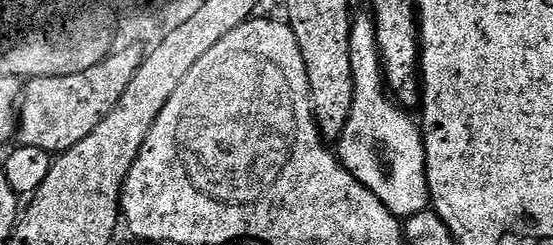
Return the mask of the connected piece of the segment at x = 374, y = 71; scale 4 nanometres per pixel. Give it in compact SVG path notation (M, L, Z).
M373 16L353 18L350 58L354 84L352 111L348 111L348 123L344 123L342 138L336 143L336 156L342 166L361 185L368 187L368 191L372 191L372 195L376 195L394 217L405 219L425 213L431 204L422 130L419 122L406 114L409 112L386 88Z

